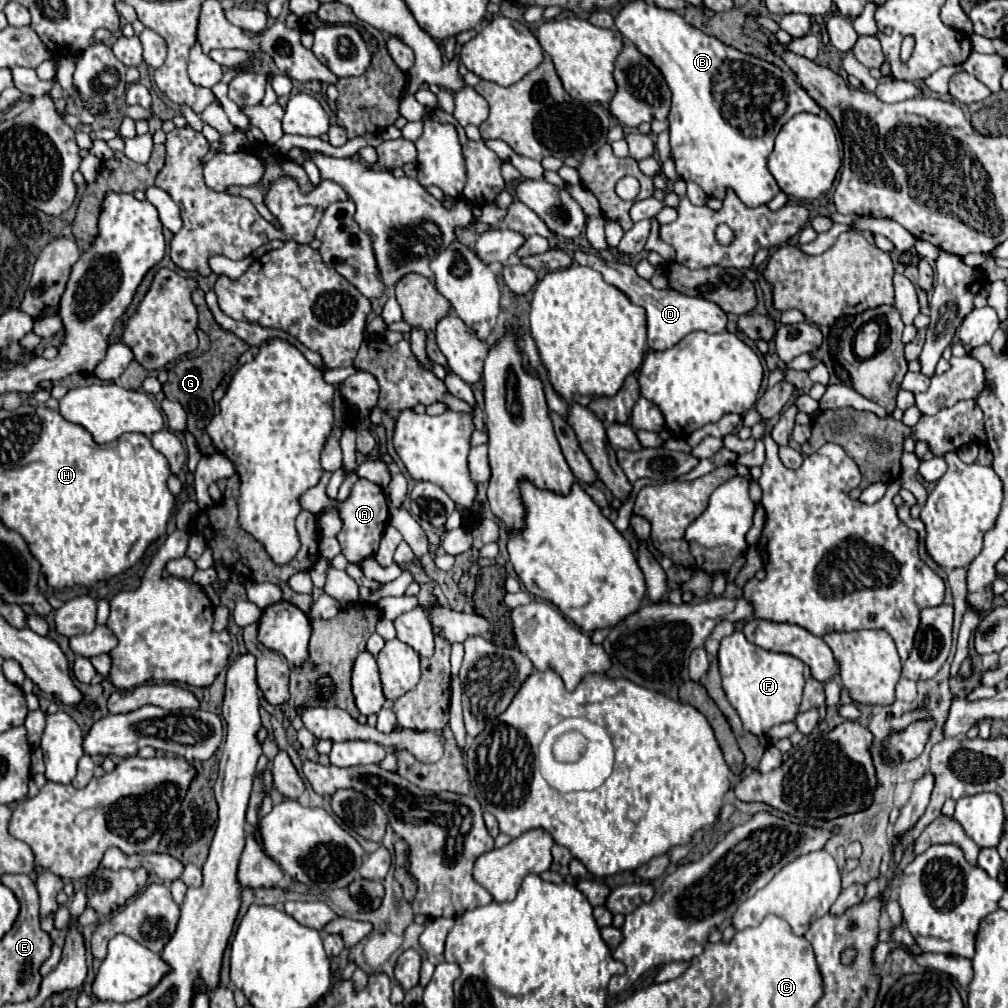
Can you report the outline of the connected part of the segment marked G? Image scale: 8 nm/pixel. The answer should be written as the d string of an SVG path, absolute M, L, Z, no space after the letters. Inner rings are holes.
M195 290L193 292L193 304L197 306L199 310L199 328L205 330L211 338L211 350L205 352L203 356L199 358L181 358L175 366L169 368L169 380L167 384L163 386L163 392L169 400L175 400L179 402L185 412L187 412L187 424L189 424L189 432L197 438L197 442L205 440L205 426L211 422L211 418L215 416L215 402L213 402L213 390L221 384L225 372L231 370L231 366L235 364L235 360L249 348L239 336L235 336L233 332L227 332L223 330L215 318L211 316L211 310L207 308L205 304L205 294L203 290ZM233 360L233 364L231 364Z

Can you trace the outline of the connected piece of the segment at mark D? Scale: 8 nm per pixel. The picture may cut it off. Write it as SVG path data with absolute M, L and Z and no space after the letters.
M575 250L573 254L575 262L581 264L581 266L591 266L595 270L599 270L605 280L613 286L617 286L619 290L623 290L635 304L643 306L646 312L647 322L647 342L649 342L649 348L653 350L667 350L671 346L675 346L681 338L685 338L689 332L695 332L695 330L703 330L707 334L717 334L717 332L723 332L725 330L725 324L727 324L727 316L725 312L715 304L715 302L709 302L705 298L691 298L691 296L685 296L681 292L675 292L675 290L657 290L651 286L649 280L643 280L633 266L621 262L621 260L613 260L613 262L607 262L603 260L599 254L593 254L593 252L583 252L583 250Z

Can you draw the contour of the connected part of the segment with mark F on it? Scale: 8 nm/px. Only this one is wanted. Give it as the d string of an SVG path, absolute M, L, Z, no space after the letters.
M735 630L731 636L721 640L719 646L719 672L723 678L723 690L737 710L743 726L751 734L767 734L769 728L795 720L803 696L805 664L789 654L777 654L763 650L743 636L743 632Z

